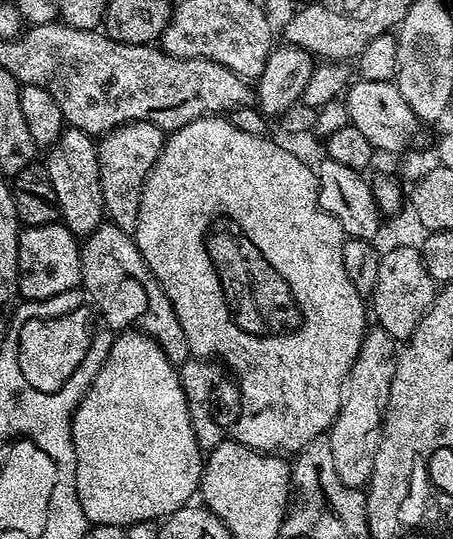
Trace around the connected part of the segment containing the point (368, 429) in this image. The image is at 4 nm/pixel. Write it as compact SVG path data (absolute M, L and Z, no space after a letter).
M370 328L359 347L355 363L345 376L341 406L327 434L333 469L338 477L336 480L351 489L368 486L369 476L373 474L375 451L379 451L381 424L385 422L385 408L391 395L391 379L396 366L393 337L382 329Z

